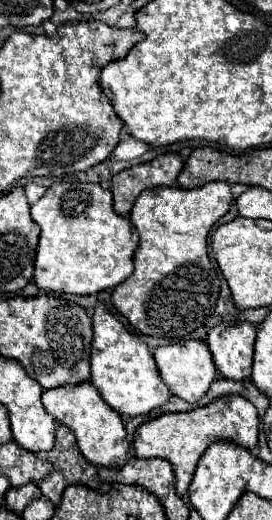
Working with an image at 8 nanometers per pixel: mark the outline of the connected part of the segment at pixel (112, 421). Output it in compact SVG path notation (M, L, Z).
M91 382L65 384L59 388L43 390L43 406L61 424L69 426L75 432L79 450L91 464L107 468L121 468L121 464L125 464L129 454L129 438L123 418L109 404L105 404L105 400Z

